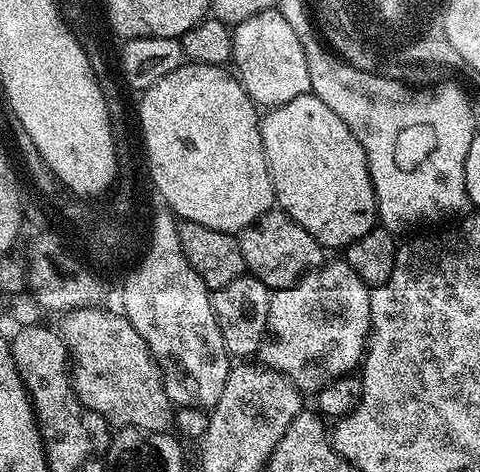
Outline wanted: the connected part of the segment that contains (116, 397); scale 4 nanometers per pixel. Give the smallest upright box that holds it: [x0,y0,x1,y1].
[60,308,176,432]

